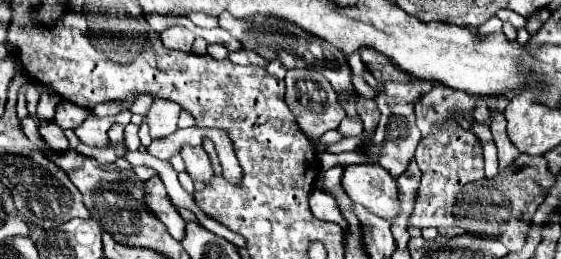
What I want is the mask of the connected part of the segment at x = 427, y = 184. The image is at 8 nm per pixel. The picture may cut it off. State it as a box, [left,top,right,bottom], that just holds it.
[410,121,484,227]

